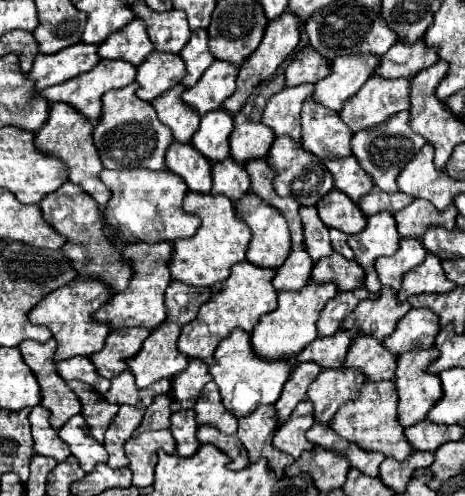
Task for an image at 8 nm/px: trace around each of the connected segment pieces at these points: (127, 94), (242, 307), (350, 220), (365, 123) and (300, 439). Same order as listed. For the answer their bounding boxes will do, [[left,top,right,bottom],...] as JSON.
[[93,82,173,172],[179,260,277,366],[317,190,367,234],[339,76,409,134],[273,400,313,460]]

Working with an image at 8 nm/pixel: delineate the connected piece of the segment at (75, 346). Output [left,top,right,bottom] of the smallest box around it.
[29,282,109,362]

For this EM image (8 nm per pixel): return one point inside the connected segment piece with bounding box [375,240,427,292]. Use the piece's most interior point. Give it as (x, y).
(390, 270)

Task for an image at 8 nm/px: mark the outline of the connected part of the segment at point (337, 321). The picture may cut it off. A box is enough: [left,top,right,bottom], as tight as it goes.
[317,288,371,338]

